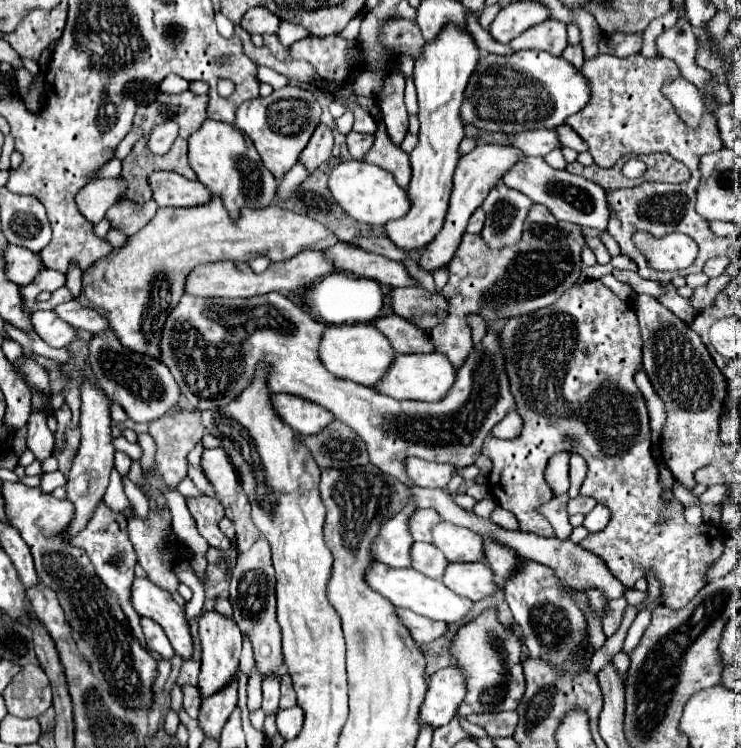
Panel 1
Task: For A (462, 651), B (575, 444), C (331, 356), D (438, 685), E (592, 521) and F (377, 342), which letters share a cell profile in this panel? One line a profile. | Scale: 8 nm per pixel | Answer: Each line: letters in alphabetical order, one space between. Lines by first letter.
A
B
C F
D
E

